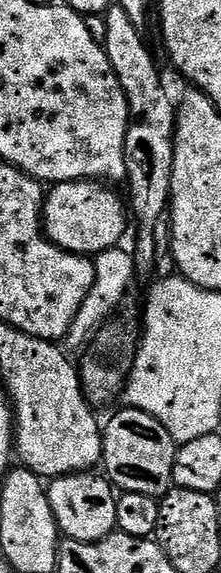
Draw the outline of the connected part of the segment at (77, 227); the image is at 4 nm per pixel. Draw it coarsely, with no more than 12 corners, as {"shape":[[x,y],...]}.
{"shape":[[100,180],[58,182],[42,225],[71,254],[115,250],[123,197]]}

